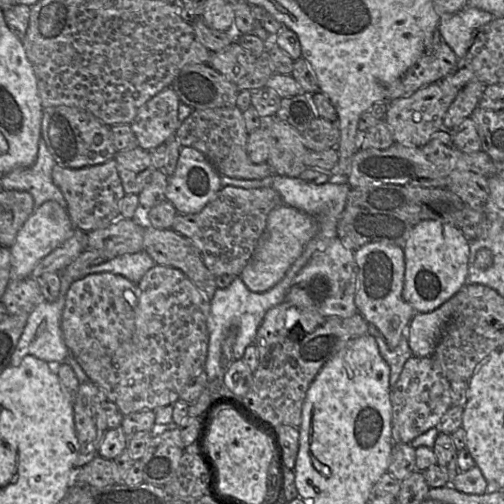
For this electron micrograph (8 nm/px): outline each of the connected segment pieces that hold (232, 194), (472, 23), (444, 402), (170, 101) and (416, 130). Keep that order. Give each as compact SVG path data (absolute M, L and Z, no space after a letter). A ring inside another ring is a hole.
M222 186L201 211L177 214L172 229L193 242L205 266L215 277L223 274L238 277L254 253L269 213L280 204L284 204L282 198L273 187Z
M470 5L456 13L437 12L441 37L458 59L464 57L471 47L473 32L495 18L491 13Z
M411 356L390 392L391 437L393 444L410 443L430 428L436 427L452 406L450 382L432 357Z
M167 87L138 110L130 125L140 148L150 152L174 136L181 124L178 119L180 103L173 89Z
M435 82L423 87L412 95L388 101L385 122L395 143L408 147L420 147L443 128L444 116L459 91L448 83Z

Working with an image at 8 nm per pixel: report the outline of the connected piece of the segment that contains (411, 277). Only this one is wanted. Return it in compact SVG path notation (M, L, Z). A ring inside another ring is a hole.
M423 220L411 231L405 246L403 299L416 313L432 312L453 297L466 282L468 273L468 240L455 225Z

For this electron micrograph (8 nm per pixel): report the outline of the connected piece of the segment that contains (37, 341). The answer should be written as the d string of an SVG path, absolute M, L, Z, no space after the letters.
M65 269L60 272L60 294L55 301L44 300L28 316L27 323L11 356L10 366L18 366L26 355L32 355L45 362L62 363L70 355L70 350L64 342L61 329L61 317L65 307L66 294L70 285L75 281L66 275Z

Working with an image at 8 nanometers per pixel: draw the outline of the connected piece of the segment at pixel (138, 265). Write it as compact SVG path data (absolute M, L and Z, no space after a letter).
M144 251L116 256L104 263L89 268L89 274L113 273L138 284L144 274L156 265Z

